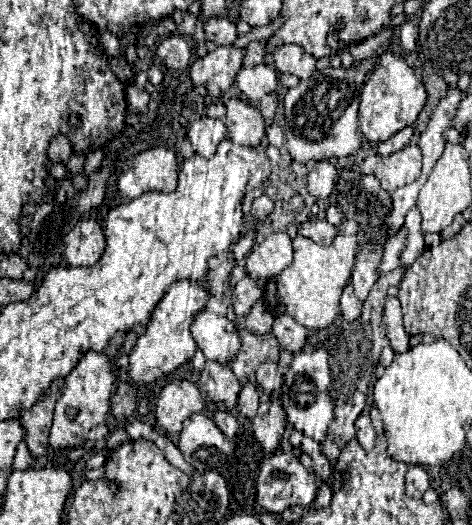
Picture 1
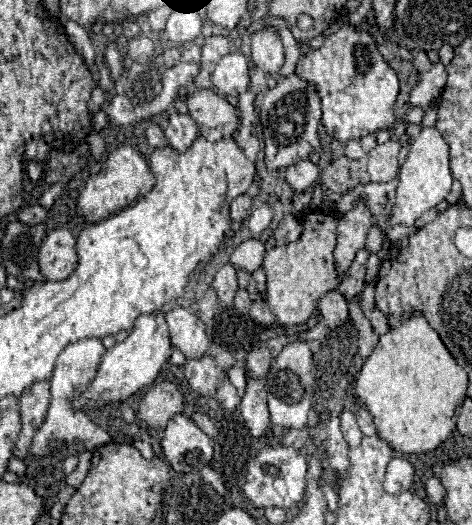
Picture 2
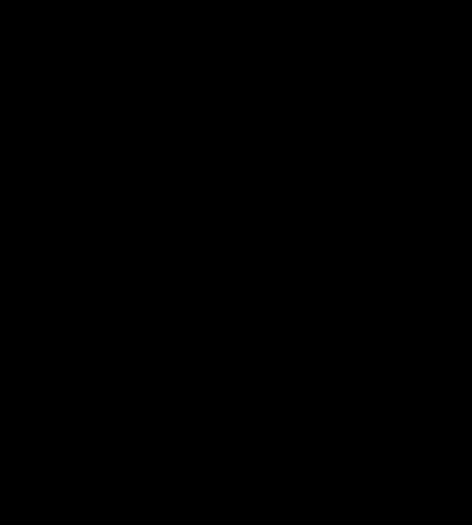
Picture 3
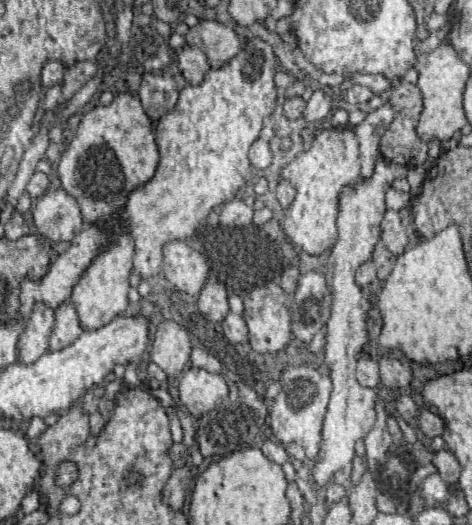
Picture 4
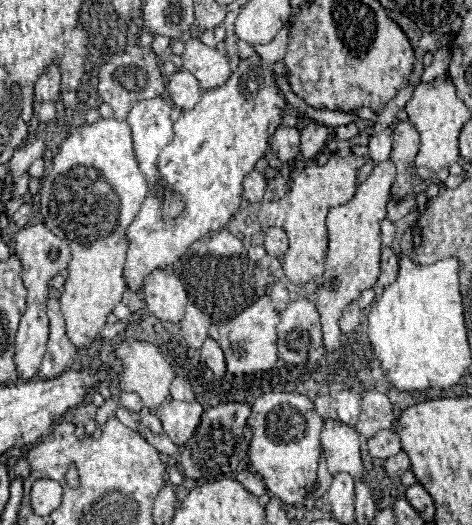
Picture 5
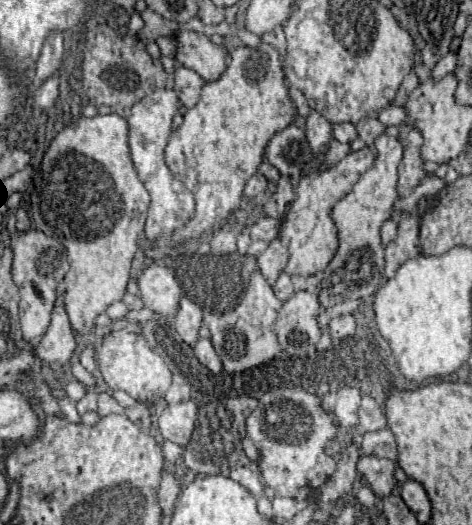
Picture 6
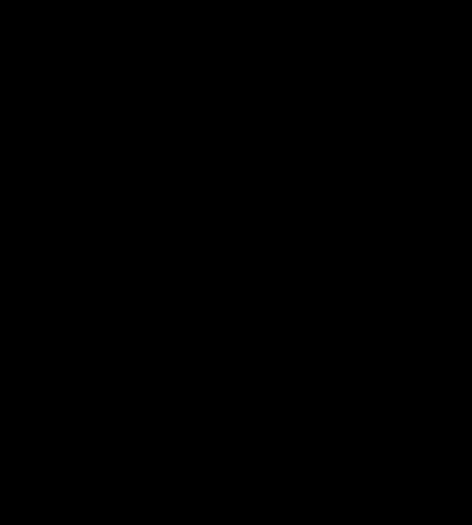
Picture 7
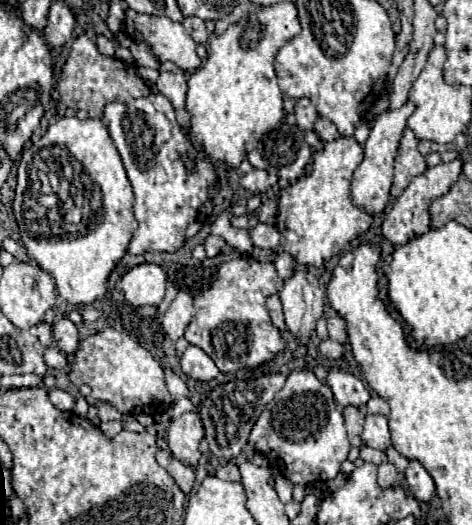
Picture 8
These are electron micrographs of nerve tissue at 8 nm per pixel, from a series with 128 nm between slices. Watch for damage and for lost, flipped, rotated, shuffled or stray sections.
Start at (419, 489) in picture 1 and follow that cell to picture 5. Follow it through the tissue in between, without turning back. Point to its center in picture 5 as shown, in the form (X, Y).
(386, 444)

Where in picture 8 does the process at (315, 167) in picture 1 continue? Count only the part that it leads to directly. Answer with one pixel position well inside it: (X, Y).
(306, 115)

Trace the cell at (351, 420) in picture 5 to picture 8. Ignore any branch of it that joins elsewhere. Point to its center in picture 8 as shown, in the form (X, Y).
(349, 391)

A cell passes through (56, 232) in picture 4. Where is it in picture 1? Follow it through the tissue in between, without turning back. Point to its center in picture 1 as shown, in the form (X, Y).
(85, 244)

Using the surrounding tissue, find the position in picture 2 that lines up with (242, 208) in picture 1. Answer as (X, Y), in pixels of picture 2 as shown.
(218, 209)

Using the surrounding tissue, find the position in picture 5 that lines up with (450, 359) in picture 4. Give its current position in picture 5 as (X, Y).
(434, 397)

